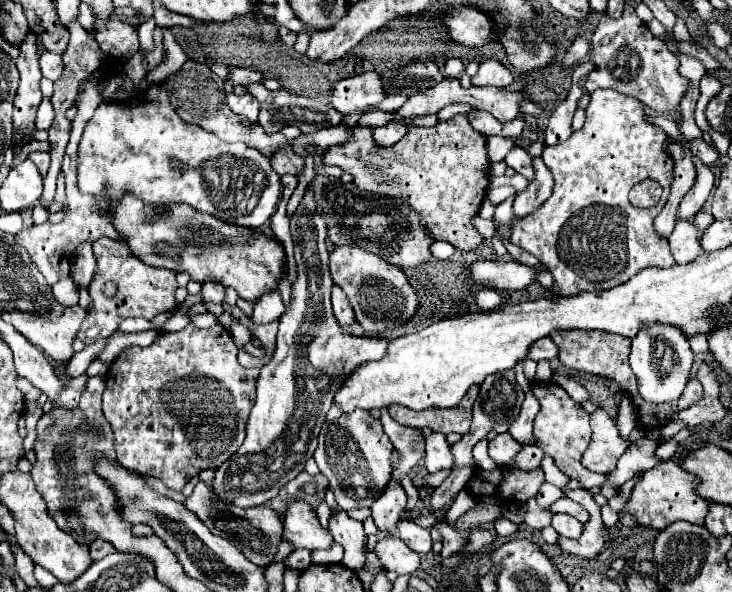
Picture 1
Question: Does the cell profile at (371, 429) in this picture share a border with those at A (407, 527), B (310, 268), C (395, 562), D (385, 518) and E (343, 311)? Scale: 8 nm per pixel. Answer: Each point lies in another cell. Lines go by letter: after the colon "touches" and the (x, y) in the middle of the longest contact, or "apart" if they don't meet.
A: apart
B: touches (317, 440)
C: apart
D: touches (381, 494)
E: apart

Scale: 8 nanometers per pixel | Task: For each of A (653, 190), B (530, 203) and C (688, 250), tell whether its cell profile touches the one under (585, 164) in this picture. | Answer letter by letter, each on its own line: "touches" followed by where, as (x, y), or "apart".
A: touches (640, 181)
B: touches (551, 192)
C: touches (670, 251)

